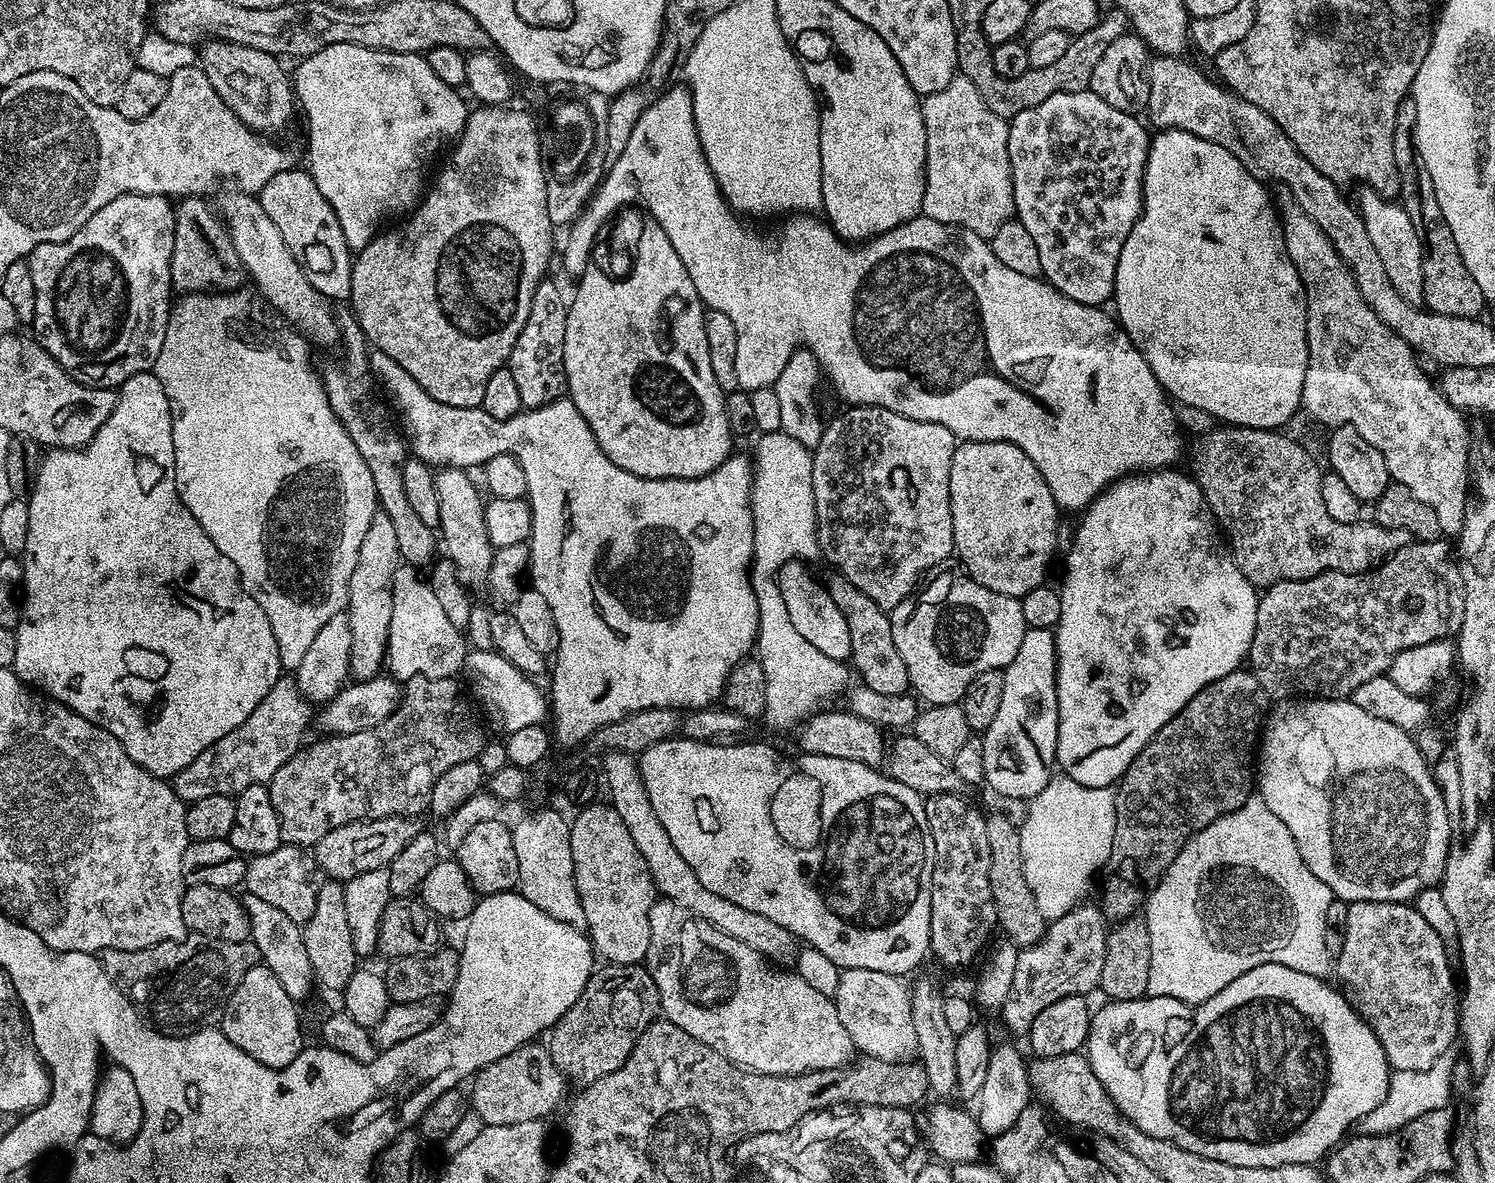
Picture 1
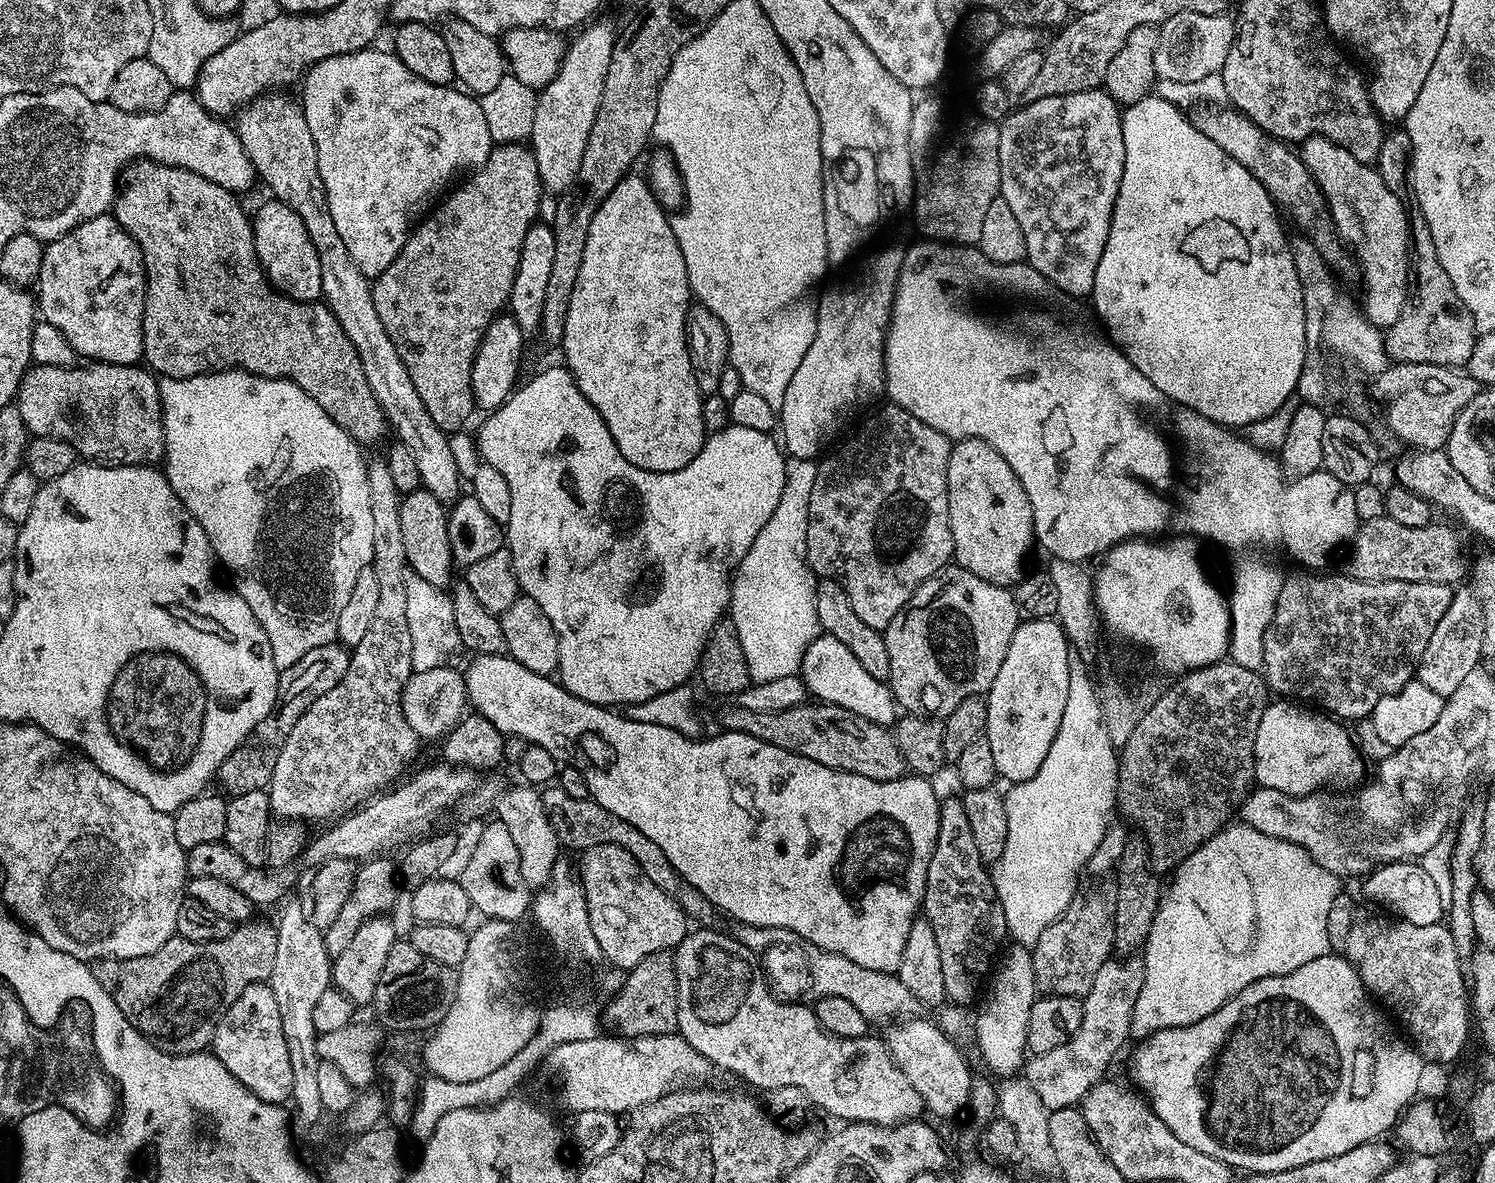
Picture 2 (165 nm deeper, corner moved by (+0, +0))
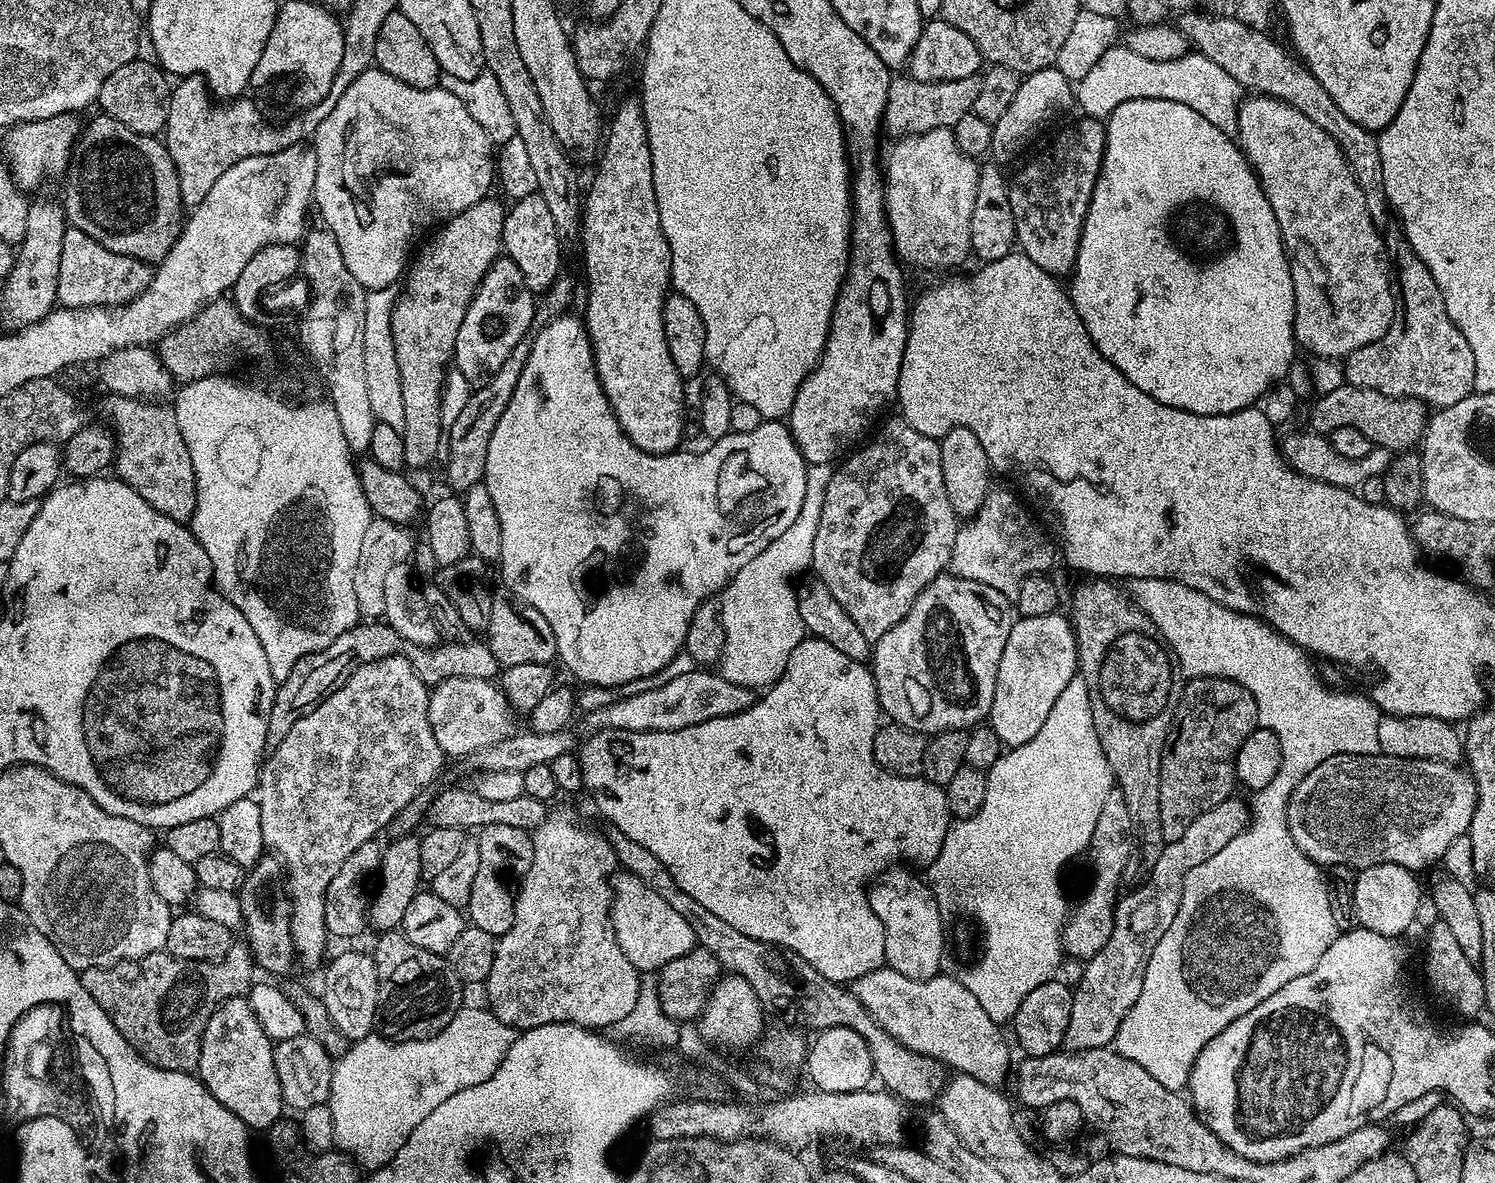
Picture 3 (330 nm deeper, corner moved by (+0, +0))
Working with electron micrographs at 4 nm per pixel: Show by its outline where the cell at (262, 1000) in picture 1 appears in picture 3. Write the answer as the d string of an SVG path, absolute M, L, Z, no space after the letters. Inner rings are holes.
M244 996L230 998L212 1013L210 1022L202 1034L200 1047L201 1082L214 1094L214 1098L226 1106L249 1129L267 1130L285 1115L282 1086L278 1082L278 1070L274 1070L274 1042L262 1030L251 1004Z

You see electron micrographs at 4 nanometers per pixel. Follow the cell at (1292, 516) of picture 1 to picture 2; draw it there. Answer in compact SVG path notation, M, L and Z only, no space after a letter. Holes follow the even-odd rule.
M1386 514L1382 518L1363 521L1350 541L1352 553L1348 556L1347 575L1353 580L1405 580L1406 582L1438 582L1439 584L1459 585L1460 580L1469 575L1470 556L1464 553L1460 536L1448 524L1433 522L1426 526L1402 526Z

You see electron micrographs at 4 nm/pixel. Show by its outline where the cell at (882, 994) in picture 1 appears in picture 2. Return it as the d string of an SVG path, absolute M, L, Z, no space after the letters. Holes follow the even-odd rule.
M904 1020L897 1028L892 1028L886 1035L888 1052L896 1059L896 1064L906 1074L906 1082L918 1090L918 1094L924 1100L925 1109L936 1116L956 1116L968 1107L968 1092L971 1089L971 1073L968 1074L968 1066L963 1056L956 1049L957 1041L949 1036L939 1023L930 1024L926 1020Z

